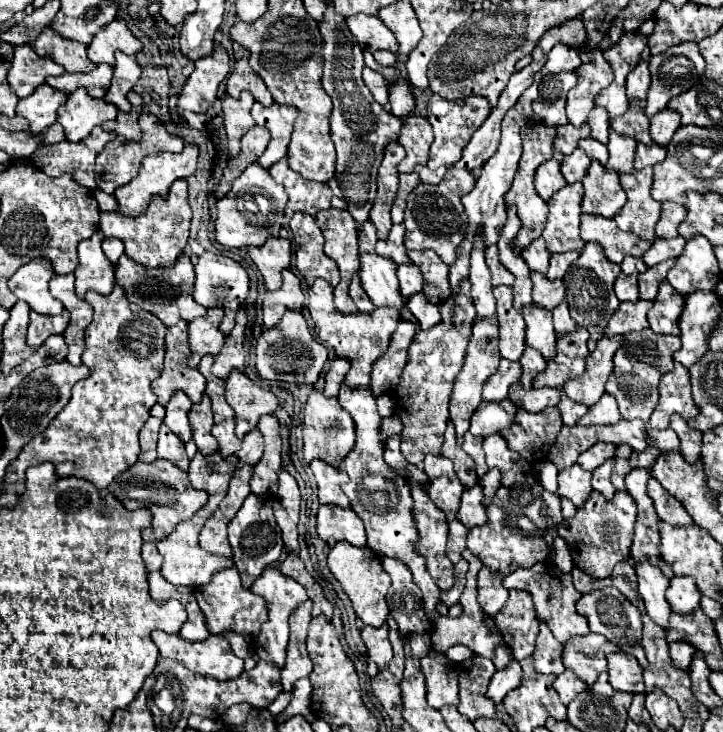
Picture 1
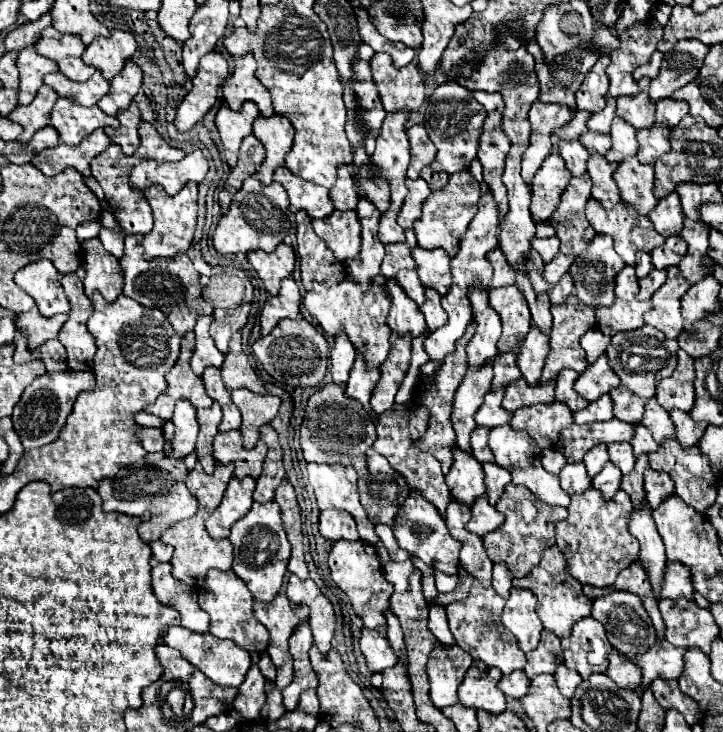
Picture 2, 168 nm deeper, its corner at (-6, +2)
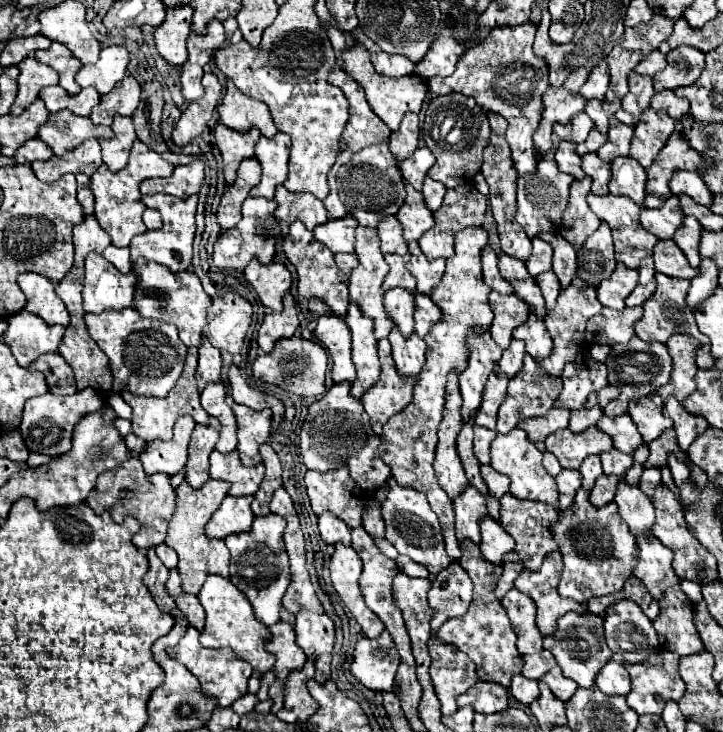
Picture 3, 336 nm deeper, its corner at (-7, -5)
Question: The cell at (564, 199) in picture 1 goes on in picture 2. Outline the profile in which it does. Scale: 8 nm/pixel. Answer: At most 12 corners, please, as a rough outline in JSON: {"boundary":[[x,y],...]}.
{"boundary":[[587,174],[571,178],[549,218],[561,252],[577,256],[595,230],[585,218]]}

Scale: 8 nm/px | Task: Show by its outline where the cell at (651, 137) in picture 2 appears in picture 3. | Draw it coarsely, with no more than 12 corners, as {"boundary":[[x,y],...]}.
{"boundary":[[642,111],[630,157],[648,167],[674,133],[666,111]]}

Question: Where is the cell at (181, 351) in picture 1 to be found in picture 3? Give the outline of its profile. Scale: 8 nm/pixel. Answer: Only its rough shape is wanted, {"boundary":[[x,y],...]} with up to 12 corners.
{"boundary":[[198,349],[164,399],[120,391],[132,407],[132,431],[170,439],[180,415],[208,423],[196,387]]}

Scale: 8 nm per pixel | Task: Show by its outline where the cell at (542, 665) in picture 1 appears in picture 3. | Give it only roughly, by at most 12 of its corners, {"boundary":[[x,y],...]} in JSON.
{"boundary":[[550,651],[524,655],[522,675],[540,679],[556,665]]}

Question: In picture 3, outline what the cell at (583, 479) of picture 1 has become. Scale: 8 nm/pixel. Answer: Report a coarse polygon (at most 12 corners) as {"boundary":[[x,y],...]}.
{"boundary":[[562,469],[558,483],[560,509],[570,507],[580,489],[582,475]]}

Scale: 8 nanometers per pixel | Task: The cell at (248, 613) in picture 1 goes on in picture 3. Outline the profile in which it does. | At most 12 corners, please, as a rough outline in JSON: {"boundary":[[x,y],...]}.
{"boundary":[[210,575],[196,597],[200,643],[228,647],[260,679],[270,633],[230,579]]}

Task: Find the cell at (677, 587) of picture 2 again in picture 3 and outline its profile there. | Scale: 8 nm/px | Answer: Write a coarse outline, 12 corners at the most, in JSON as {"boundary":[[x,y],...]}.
{"boundary":[[638,535],[632,575],[660,599],[678,585],[674,553],[652,535]]}

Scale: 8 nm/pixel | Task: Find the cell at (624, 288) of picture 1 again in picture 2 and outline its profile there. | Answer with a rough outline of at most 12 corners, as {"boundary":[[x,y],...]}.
{"boundary":[[625,266],[615,278],[615,296],[633,300],[639,280],[633,266]]}

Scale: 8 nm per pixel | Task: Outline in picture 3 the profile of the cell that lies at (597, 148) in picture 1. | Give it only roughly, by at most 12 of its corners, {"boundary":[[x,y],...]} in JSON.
{"boundary":[[592,129],[588,139],[576,151],[584,157],[606,143],[606,135]]}

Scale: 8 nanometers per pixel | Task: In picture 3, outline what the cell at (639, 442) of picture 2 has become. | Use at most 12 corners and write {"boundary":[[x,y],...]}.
{"boundary":[[630,415],[598,419],[618,451],[634,453],[644,443]]}

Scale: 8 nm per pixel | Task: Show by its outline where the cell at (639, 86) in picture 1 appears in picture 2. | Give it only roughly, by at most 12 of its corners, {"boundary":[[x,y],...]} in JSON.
{"boundary":[[655,52],[651,62],[639,66],[633,72],[635,82],[641,78],[655,78],[663,54]]}

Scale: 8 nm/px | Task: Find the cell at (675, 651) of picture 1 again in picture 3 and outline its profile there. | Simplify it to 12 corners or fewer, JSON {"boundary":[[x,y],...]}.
{"boundary":[[656,651],[644,663],[626,663],[628,707],[662,715],[682,699],[680,655]]}

